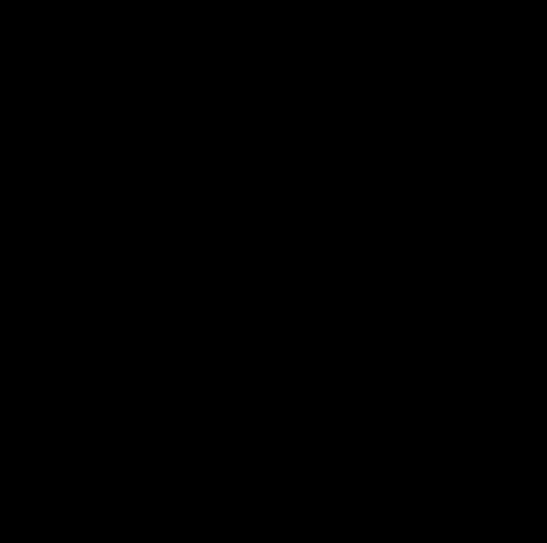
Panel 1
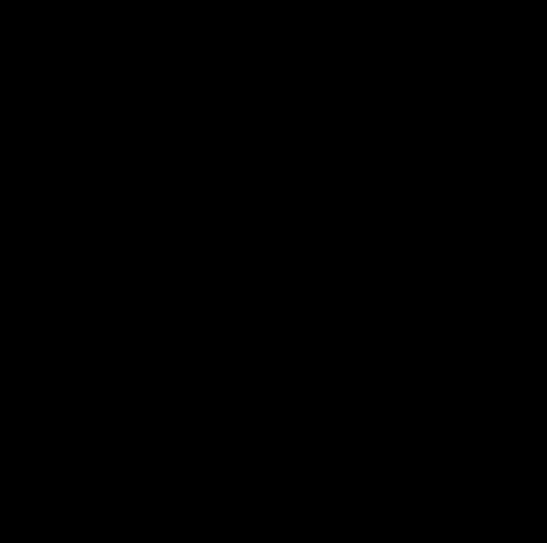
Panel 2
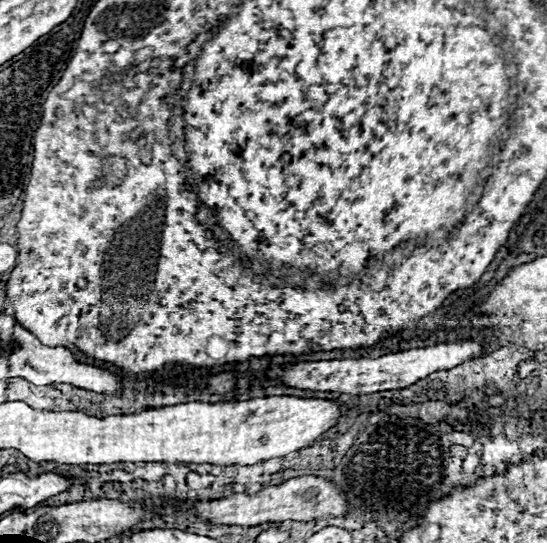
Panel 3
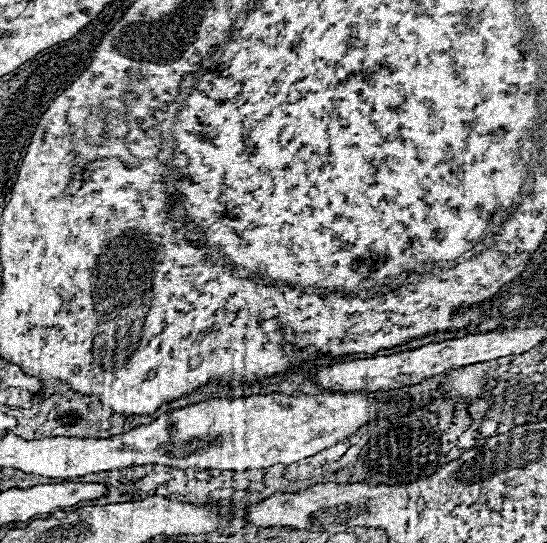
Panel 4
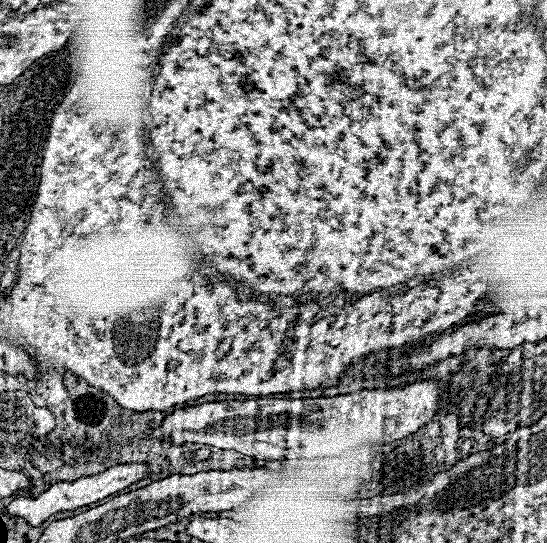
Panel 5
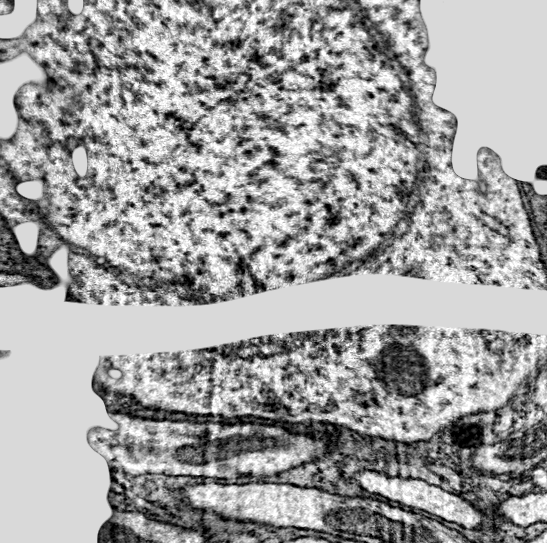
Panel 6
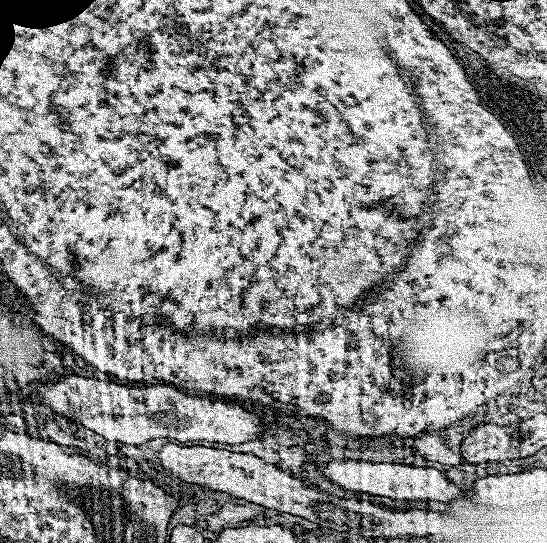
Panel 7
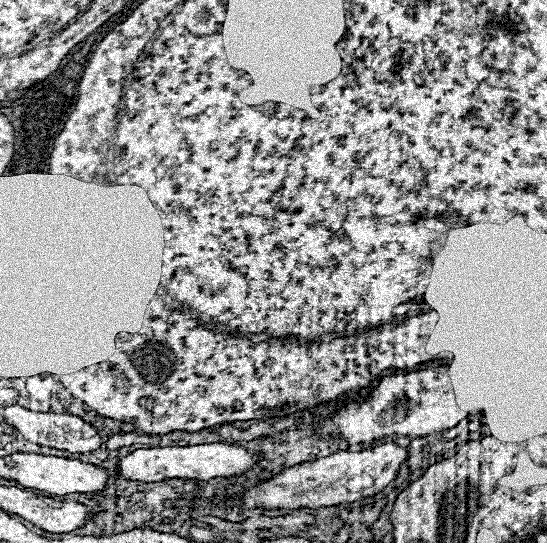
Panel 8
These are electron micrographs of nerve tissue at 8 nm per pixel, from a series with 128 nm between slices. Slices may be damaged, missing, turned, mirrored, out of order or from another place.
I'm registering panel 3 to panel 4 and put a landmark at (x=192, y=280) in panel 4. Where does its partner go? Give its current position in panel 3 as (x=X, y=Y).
(x=193, y=288)

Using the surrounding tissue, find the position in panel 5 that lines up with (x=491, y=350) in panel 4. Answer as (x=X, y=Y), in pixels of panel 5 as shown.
(x=483, y=338)

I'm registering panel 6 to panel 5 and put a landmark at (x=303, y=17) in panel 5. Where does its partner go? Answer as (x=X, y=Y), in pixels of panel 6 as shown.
(x=233, y=17)

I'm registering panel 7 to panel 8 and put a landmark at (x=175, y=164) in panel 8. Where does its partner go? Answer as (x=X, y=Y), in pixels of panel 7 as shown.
(x=364, y=161)

